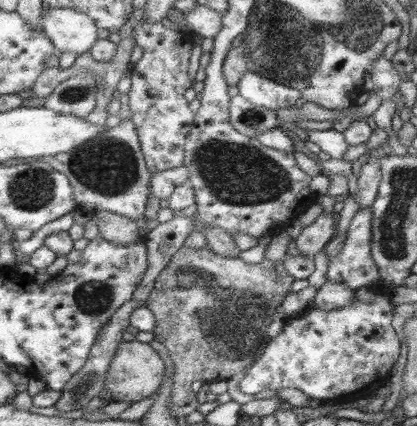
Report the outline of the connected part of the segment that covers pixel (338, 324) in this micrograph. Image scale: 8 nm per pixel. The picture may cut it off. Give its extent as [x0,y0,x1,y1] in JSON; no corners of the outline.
[236,286,400,401]

